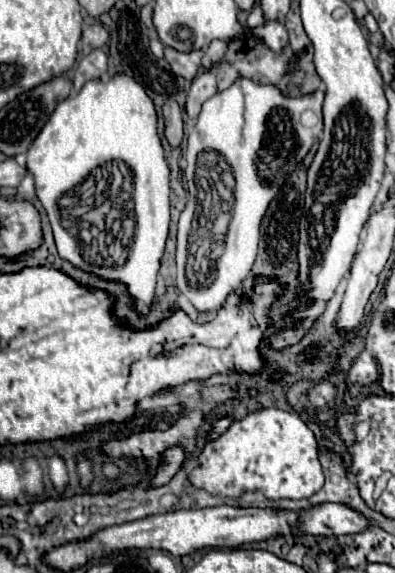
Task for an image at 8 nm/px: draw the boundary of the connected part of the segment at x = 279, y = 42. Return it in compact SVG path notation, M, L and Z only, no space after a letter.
M265 22L263 26L253 28L253 34L257 34L273 52L279 52L287 46L287 30L281 22Z

